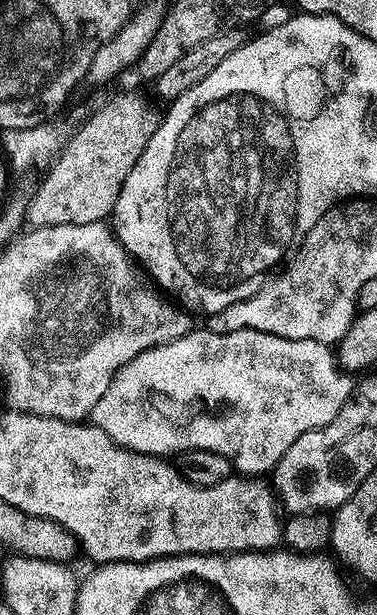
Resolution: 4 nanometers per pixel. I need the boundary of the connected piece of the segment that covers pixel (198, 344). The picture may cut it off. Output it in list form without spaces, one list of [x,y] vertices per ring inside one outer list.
[[[199,327],[172,343],[136,355],[108,383],[108,391],[100,395],[89,420],[116,444],[137,453],[166,459],[189,449],[207,449],[227,457],[239,474],[266,475],[304,431],[332,423],[355,388],[355,378],[340,364],[335,350],[319,341],[284,339],[251,329],[213,333]]]

